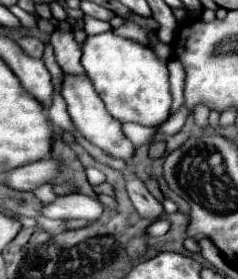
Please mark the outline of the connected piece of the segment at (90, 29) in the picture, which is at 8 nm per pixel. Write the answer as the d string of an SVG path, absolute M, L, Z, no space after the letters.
M90 16L84 17L84 30L87 35L95 35L111 29L109 22L97 20Z

